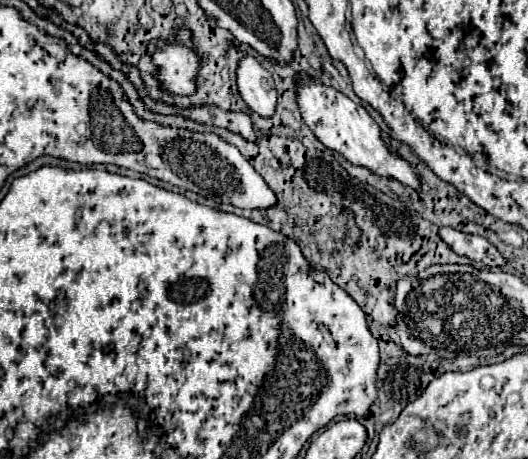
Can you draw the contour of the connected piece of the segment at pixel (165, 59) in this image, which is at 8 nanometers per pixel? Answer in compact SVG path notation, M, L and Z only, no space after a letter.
M178 30L174 42L162 42L158 54L154 54L154 66L160 68L158 80L166 90L192 94L196 88L194 74L198 74L198 58L194 58L194 50L190 50L190 34Z

